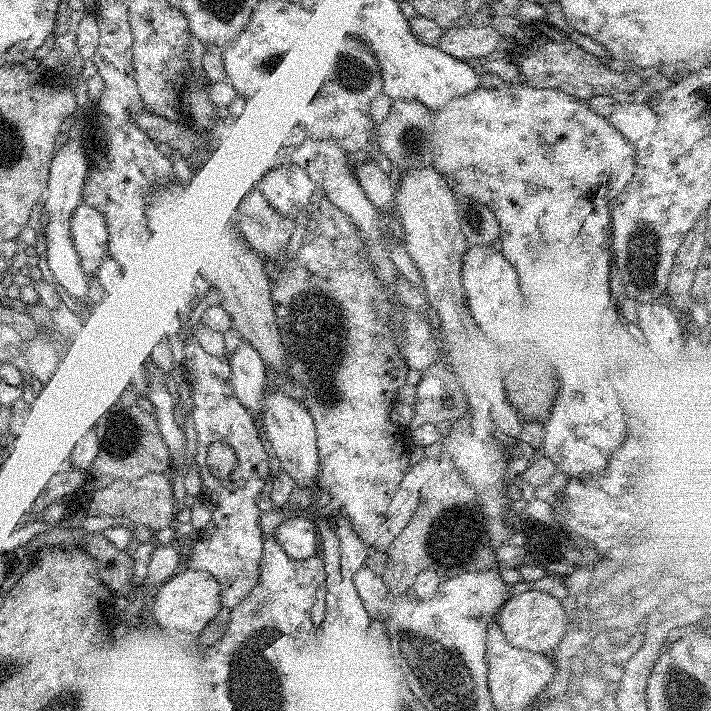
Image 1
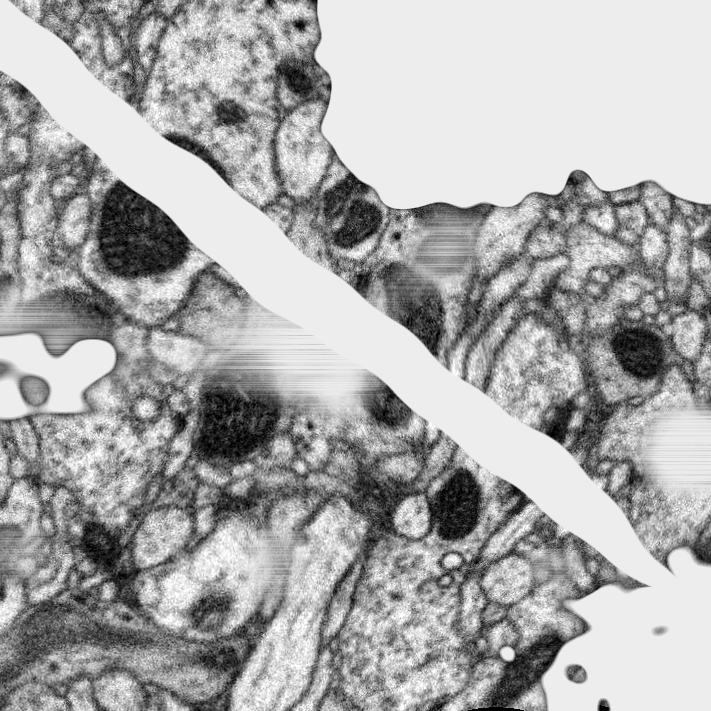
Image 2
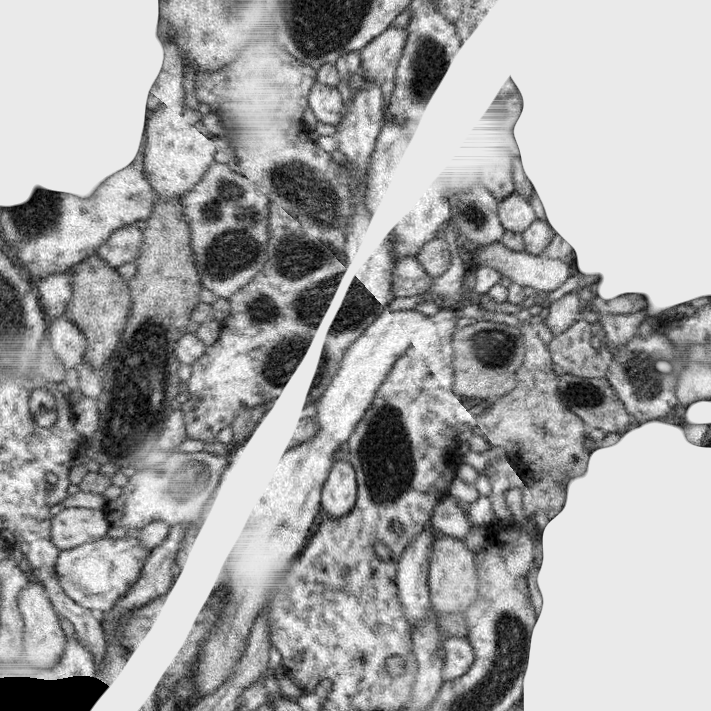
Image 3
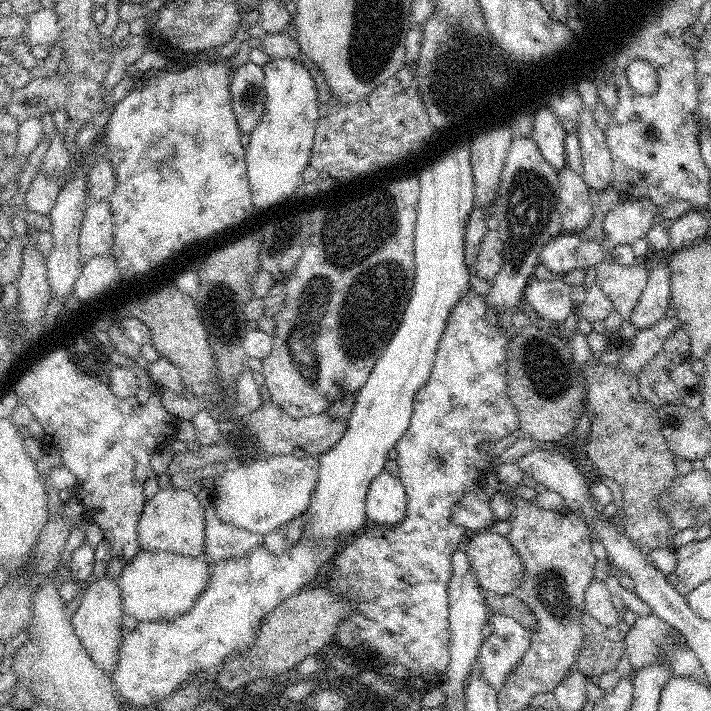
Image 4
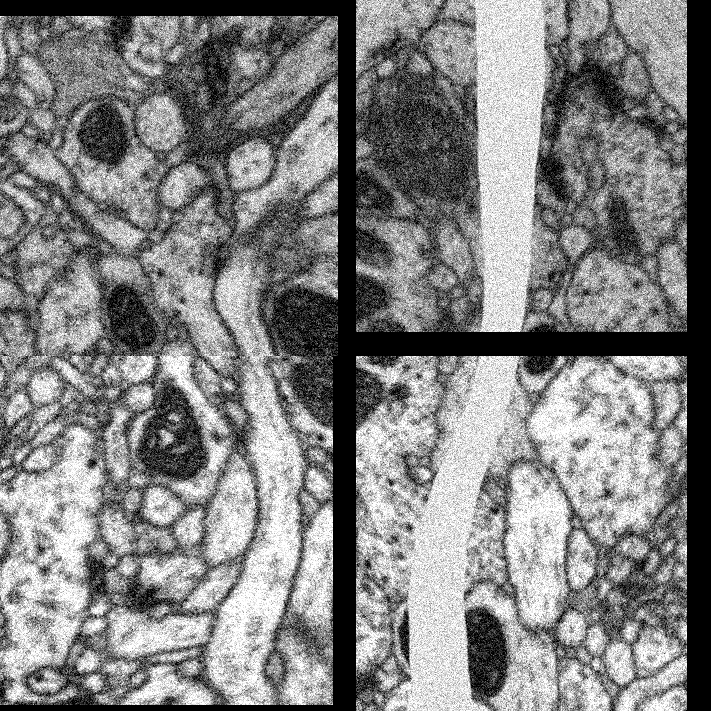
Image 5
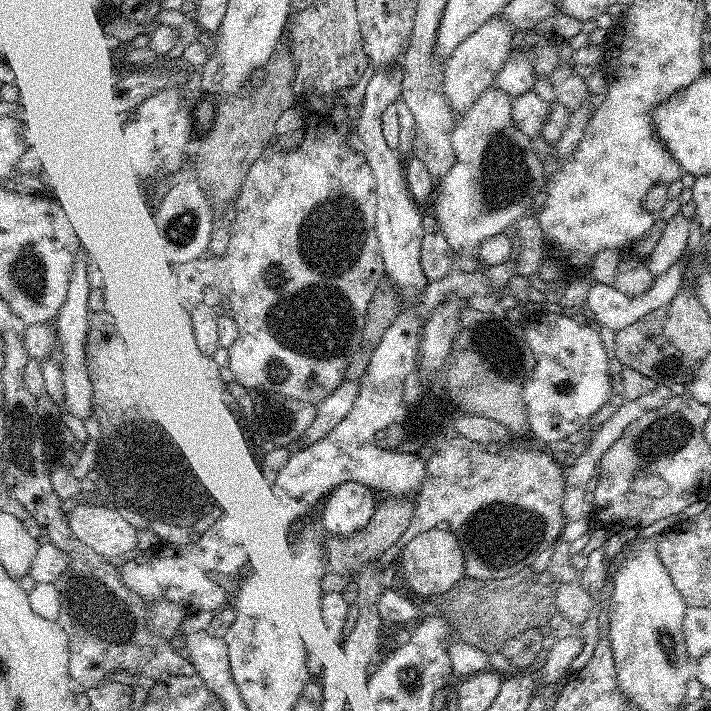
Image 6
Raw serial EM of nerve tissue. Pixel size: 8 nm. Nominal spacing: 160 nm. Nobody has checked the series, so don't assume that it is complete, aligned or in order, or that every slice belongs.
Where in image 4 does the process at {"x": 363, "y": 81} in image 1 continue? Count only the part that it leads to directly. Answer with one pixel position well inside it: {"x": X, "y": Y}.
{"x": 464, "y": 68}

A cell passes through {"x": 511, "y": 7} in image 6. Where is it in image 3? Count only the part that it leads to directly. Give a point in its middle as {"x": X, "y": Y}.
{"x": 381, "y": 60}

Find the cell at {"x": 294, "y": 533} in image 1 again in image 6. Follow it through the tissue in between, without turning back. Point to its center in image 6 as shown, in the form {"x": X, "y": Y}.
{"x": 351, "y": 509}

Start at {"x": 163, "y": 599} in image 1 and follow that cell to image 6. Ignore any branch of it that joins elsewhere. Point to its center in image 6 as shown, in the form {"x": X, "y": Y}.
{"x": 432, "y": 560}

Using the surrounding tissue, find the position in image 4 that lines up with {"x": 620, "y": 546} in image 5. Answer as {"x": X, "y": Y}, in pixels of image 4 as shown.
{"x": 197, "y": 82}

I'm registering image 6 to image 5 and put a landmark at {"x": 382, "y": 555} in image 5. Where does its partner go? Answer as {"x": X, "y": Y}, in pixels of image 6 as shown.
{"x": 349, "y": 37}

